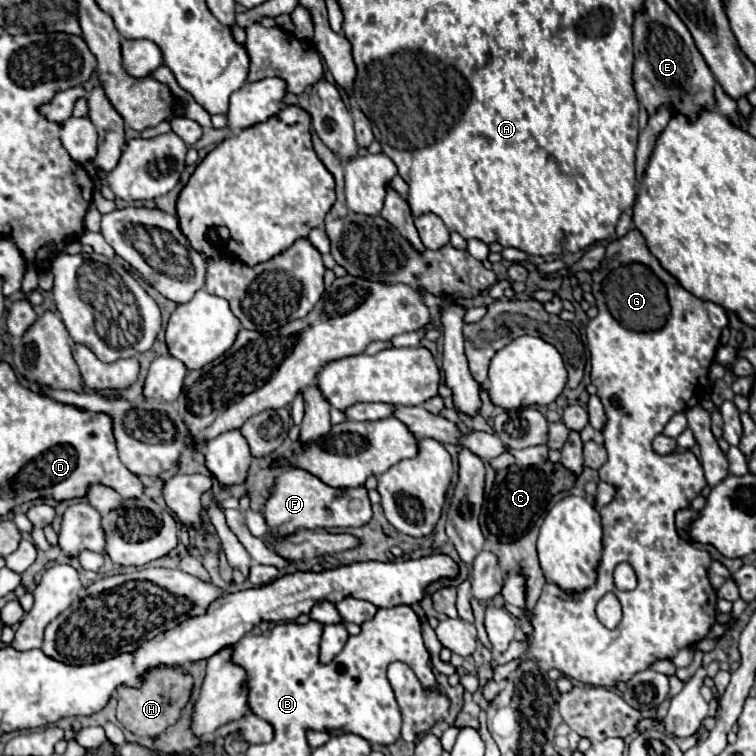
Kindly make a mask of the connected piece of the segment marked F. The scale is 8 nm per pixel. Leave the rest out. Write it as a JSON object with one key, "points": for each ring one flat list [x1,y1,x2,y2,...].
{"points":[[290,466,286,472,282,472,276,478,274,490,266,502,266,522,272,528,272,534,276,536,288,536,300,528,316,530,316,528,358,528,368,524,372,518,372,508,368,500,368,490,364,486,350,488,350,490,338,490,332,486,326,486,320,478,314,478,314,474,306,474,306,470,298,466]]}

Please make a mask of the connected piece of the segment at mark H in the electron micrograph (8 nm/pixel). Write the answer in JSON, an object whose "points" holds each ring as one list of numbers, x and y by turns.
{"points":[[158,666,158,670,150,670,150,674,146,674,146,682,142,682,142,686,138,688,118,686,116,718,134,736,158,738,166,728,178,722,182,708,190,700,192,688,194,688,194,678,188,672,170,670,170,666]]}

